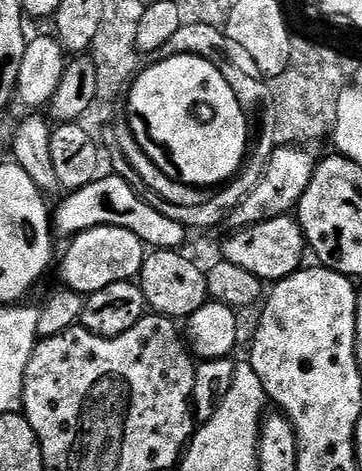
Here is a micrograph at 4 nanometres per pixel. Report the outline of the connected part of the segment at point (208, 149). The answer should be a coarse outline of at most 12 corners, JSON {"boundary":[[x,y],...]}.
{"boundary":[[156,60],[125,122],[171,180],[231,181],[248,114],[211,62]]}

